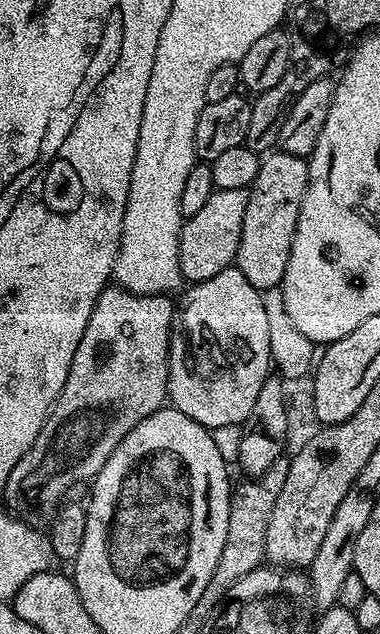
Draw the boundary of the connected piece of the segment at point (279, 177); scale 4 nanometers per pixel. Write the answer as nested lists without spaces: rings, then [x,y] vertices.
[[[271,150],[261,157],[258,173],[250,183],[248,210],[244,212],[244,230],[240,232],[240,246],[236,257],[236,266],[252,286],[259,290],[277,289],[284,278],[284,270],[288,270],[288,258],[292,254],[292,238],[296,234],[296,222],[300,218],[300,206],[304,202],[304,194],[310,185],[310,166],[305,156],[288,154],[281,150]]]

